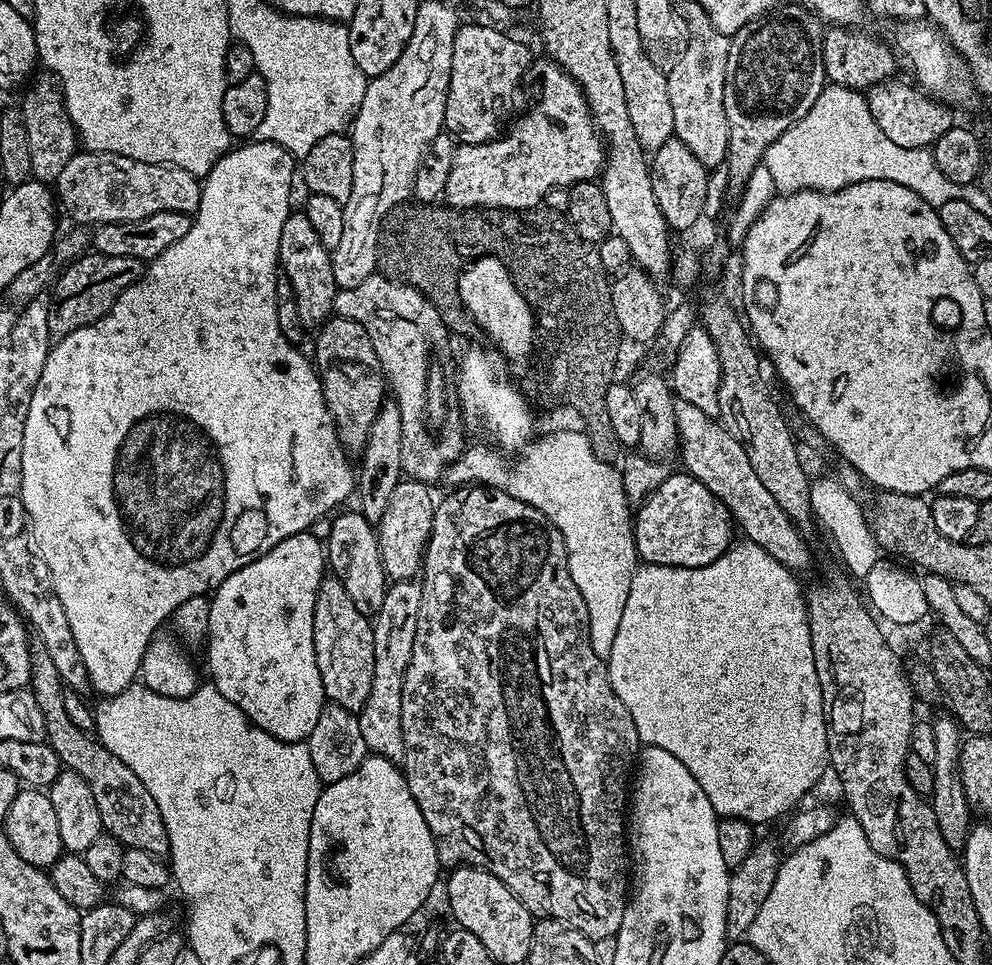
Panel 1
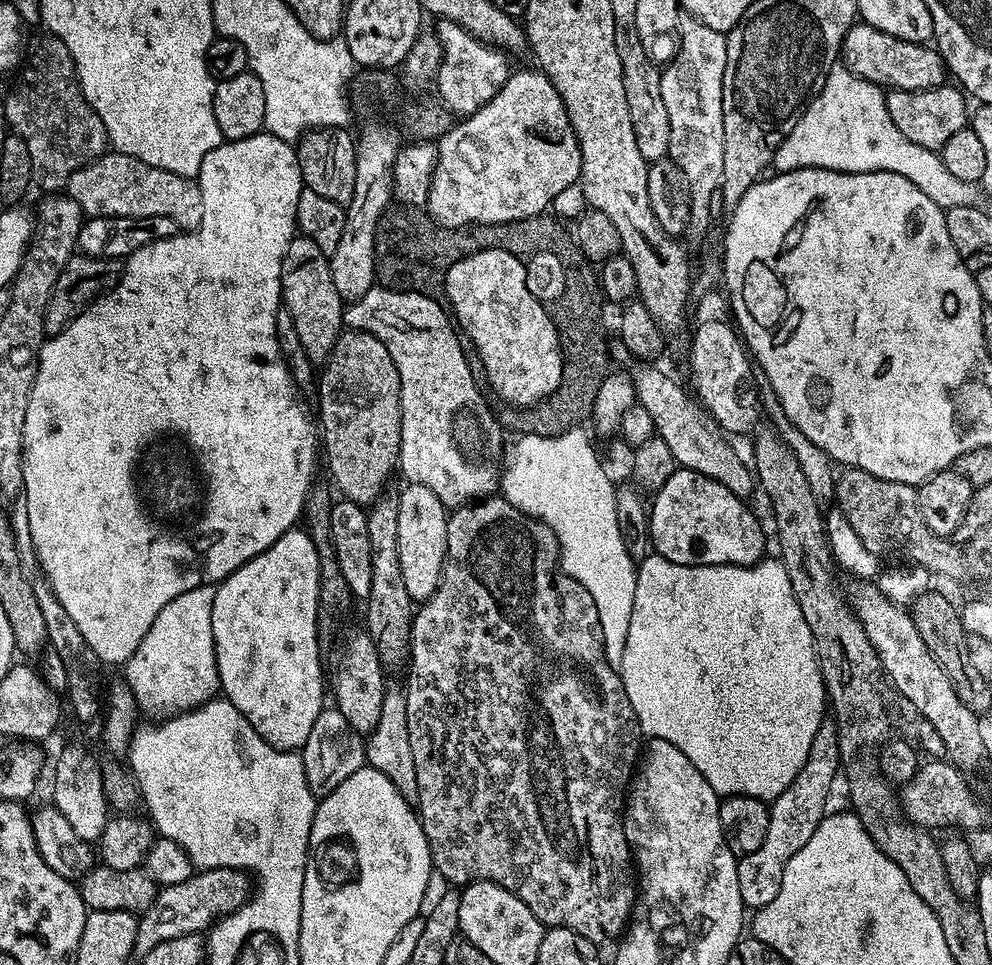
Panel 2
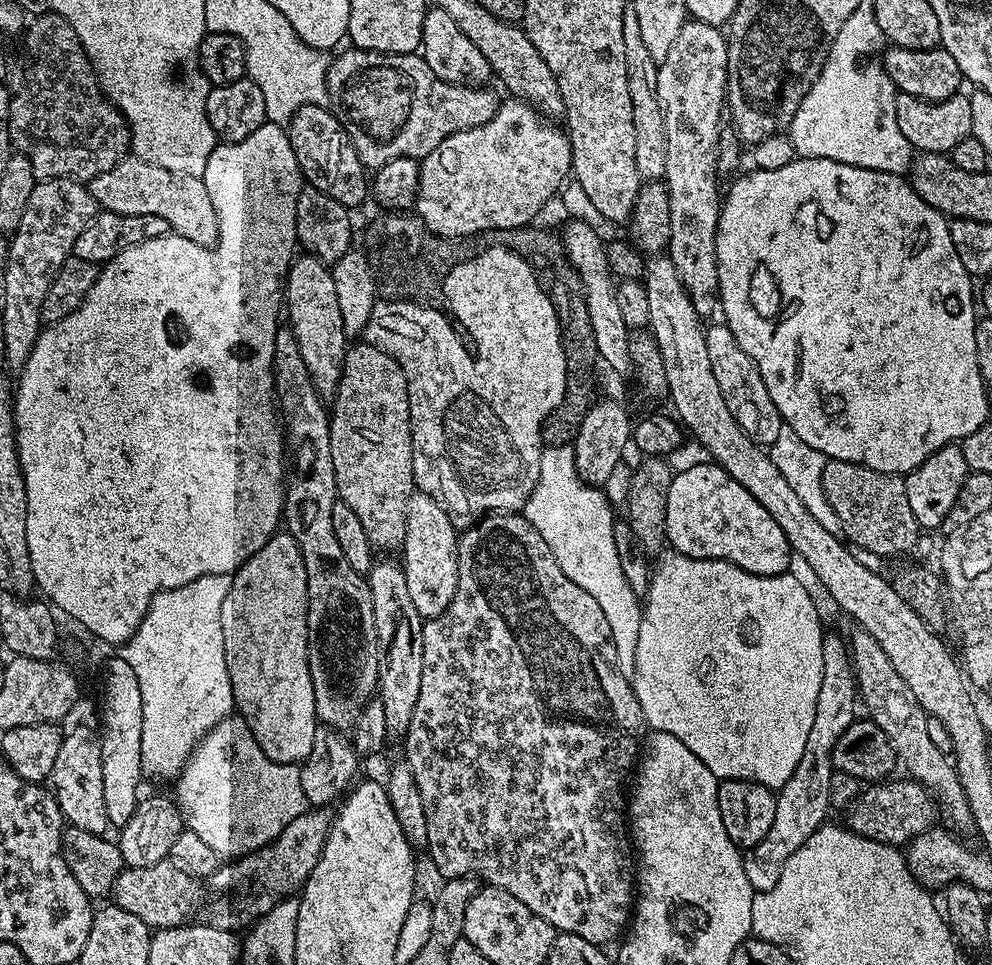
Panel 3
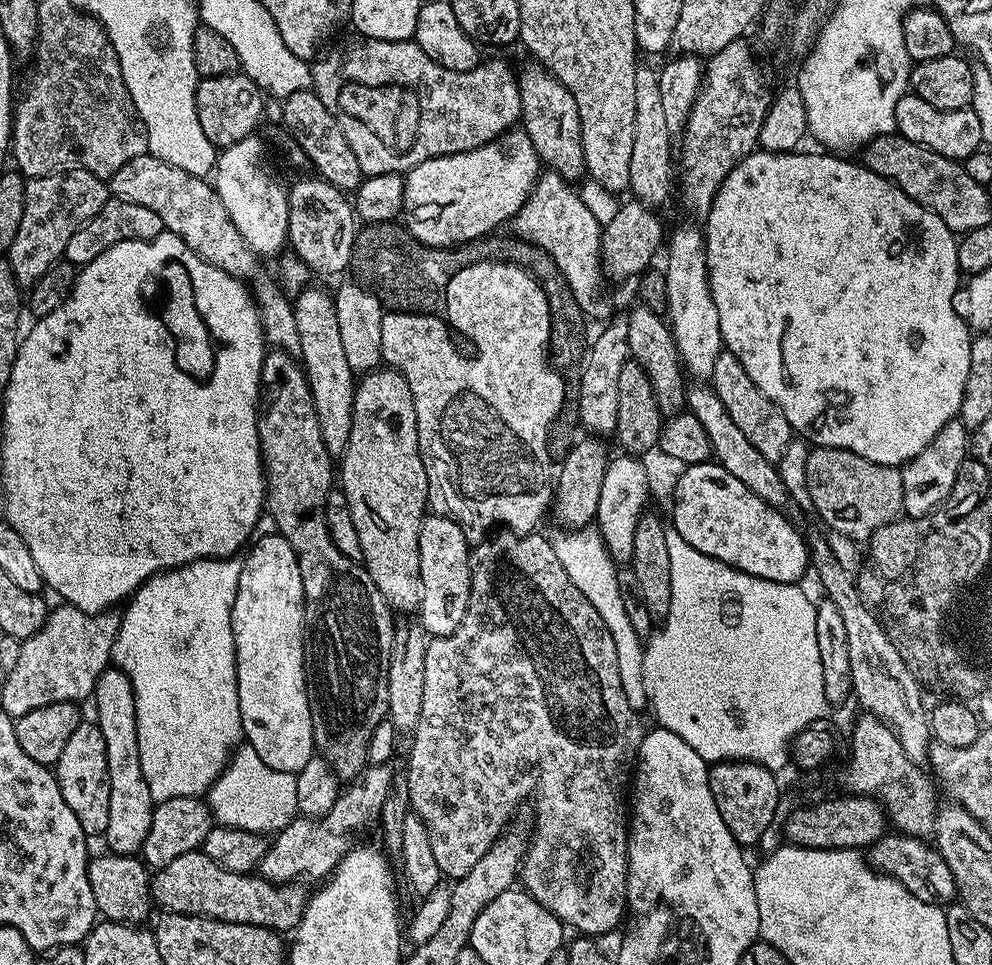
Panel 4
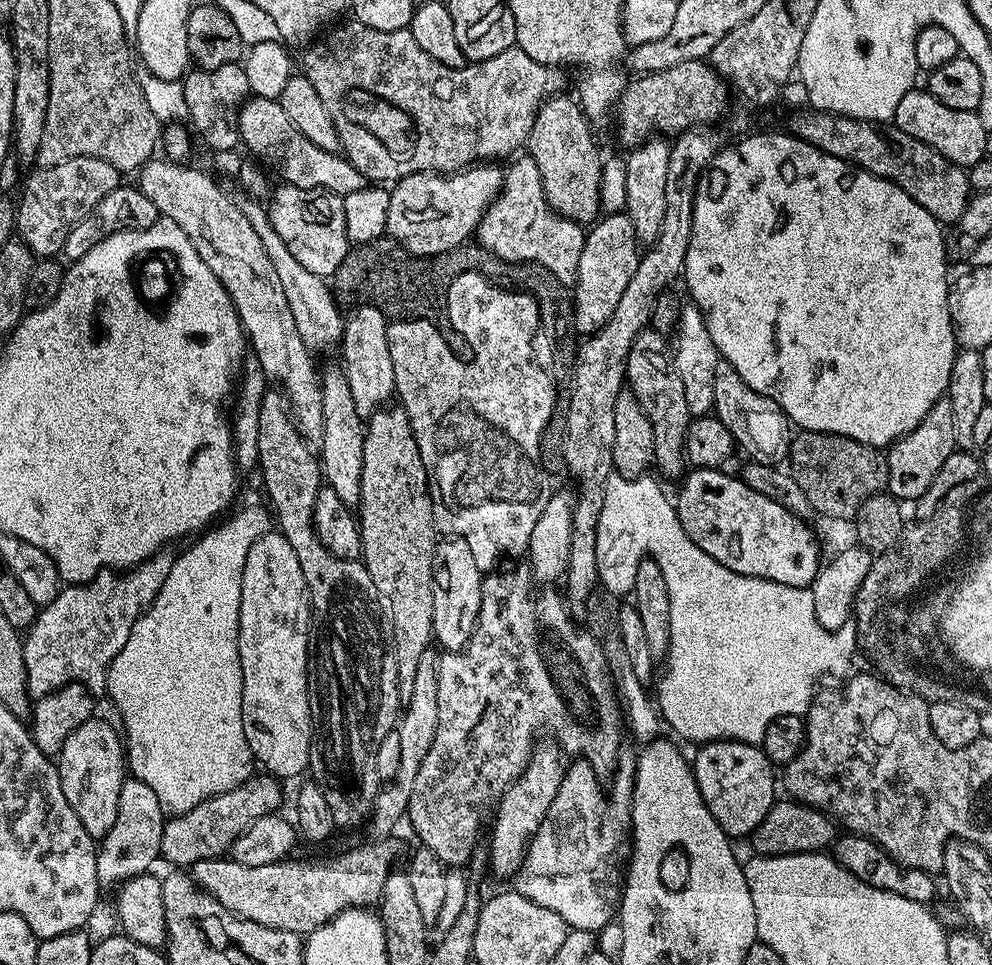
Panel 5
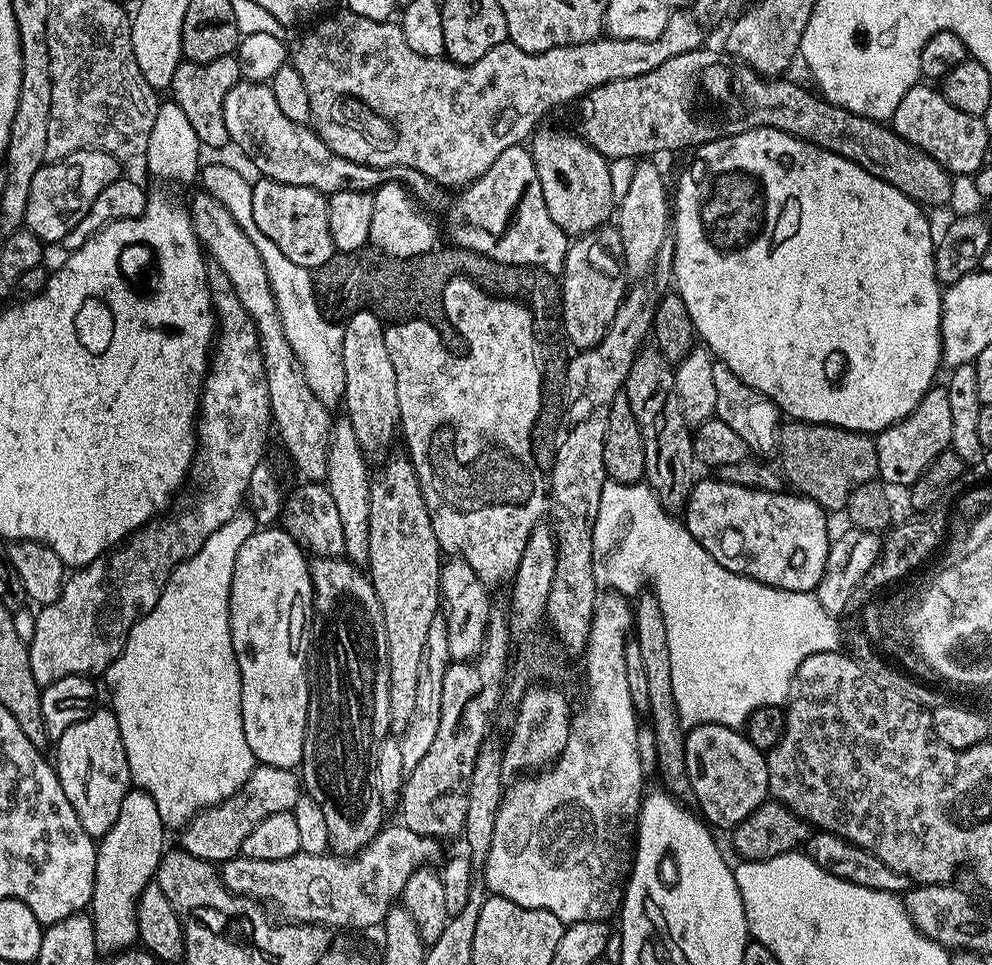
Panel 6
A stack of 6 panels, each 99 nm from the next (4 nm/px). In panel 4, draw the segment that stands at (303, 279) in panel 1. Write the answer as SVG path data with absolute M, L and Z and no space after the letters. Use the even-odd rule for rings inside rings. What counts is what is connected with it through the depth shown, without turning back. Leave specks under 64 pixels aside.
M304 286L294 296L294 318L298 322L298 359L308 376L310 394L314 398L314 410L322 430L322 442L334 458L343 456L350 442L350 422L354 410L354 394L358 383L357 373L350 370L342 346L342 330L338 330L336 302L331 291Z

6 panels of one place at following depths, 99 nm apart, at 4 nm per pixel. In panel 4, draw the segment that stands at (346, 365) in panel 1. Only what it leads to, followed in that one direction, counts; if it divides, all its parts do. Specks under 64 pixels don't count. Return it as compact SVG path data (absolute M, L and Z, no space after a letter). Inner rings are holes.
M381 366L359 377L350 422L350 442L338 460L338 488L350 506L350 518L354 518L358 542L362 542L362 563L370 578L374 578L374 586L378 586L380 593L397 613L415 613L422 598L418 534L429 507L428 479L418 446L418 422L414 414L414 398L410 394L410 382L406 382L403 374L395 368Z

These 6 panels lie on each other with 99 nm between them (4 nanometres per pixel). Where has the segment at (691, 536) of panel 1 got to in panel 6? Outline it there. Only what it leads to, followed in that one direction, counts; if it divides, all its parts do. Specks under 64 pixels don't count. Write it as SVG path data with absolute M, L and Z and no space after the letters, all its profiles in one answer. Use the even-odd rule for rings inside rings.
M709 478L697 479L686 507L688 533L711 554L726 570L740 576L749 576L760 584L781 588L787 592L812 592L820 585L828 561L829 513L816 500L803 494L791 496L788 490L768 492L761 488L744 488L742 485L723 484Z

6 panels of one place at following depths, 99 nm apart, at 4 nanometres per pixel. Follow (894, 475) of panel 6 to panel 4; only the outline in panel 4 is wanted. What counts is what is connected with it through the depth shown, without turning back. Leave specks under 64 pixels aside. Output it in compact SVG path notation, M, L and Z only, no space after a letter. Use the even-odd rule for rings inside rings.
M958 418L946 422L938 434L921 450L913 460L902 468L902 494L904 495L903 515L908 518L928 516L943 505L944 499L954 486L954 478L962 462L970 456L970 430Z

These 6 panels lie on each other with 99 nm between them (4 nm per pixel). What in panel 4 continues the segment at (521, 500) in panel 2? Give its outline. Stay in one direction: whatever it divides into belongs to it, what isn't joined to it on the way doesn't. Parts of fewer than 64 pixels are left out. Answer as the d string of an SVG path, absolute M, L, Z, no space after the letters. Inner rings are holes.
M587 526L561 532L560 537L552 540L554 550L558 554L558 562L562 562L562 570L570 574L570 582L574 582L574 586L578 586L578 590L582 590L582 594L590 598L590 606L594 606L594 610L598 610L598 615L602 617L602 622L606 622L606 630L610 630L610 638L614 638L614 646L618 653L618 675L622 678L622 691L626 693L630 706L634 706L637 710L647 709L648 695L642 674L646 646L634 632L629 615L626 614L622 604L622 595L616 577L618 564L608 553L598 527Z

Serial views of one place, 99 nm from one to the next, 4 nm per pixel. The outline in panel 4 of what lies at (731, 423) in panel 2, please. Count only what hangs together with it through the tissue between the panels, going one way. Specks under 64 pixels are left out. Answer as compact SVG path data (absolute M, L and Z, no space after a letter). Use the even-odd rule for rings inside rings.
M722 350L718 354L718 362L714 362L710 387L718 394L726 414L734 418L734 426L738 426L742 434L746 434L750 446L754 446L754 450L758 450L762 458L773 462L780 461L794 439L790 422L786 422L782 410L778 410L778 406L774 406L774 402L770 402L770 398L766 398L766 394L762 394L762 390L758 390L754 382L750 382L750 374L742 370L742 362L738 362L738 358L734 358L732 352Z

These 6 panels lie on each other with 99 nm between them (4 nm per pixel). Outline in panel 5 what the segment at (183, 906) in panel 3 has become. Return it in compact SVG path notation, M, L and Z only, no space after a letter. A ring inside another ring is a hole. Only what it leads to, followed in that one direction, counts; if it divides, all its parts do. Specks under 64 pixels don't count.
M380 838L372 842L376 844L364 844L318 863L289 858L266 866L242 866L242 862L231 858L200 860L191 866L190 876L201 892L213 896L243 920L274 930L307 934L348 908L372 906L379 901L382 886L386 886L386 878L395 865L392 863L400 852L394 841Z

